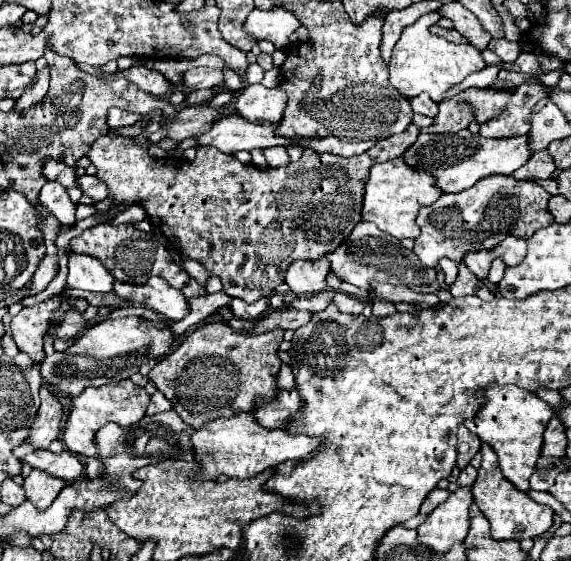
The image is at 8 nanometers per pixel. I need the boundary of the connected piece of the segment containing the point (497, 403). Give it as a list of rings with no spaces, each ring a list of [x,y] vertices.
[[[490,384],[486,390],[486,406],[482,406],[480,412],[464,424],[482,442],[488,442],[494,448],[504,476],[520,492],[530,492],[530,476],[536,470],[536,460],[540,458],[544,444],[542,434],[552,416],[554,410],[548,408],[548,404],[544,404],[538,396],[524,392],[522,388],[516,388],[512,384]]]

